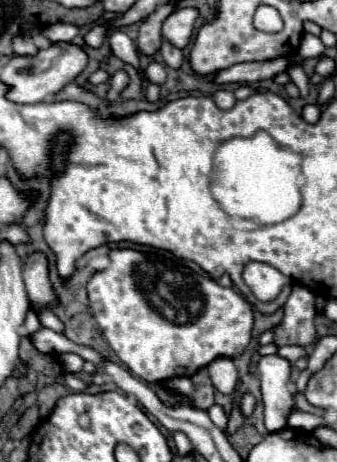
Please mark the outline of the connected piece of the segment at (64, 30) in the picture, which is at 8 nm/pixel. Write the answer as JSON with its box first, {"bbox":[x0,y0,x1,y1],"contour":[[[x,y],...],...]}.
{"bbox":[43,23,79,41],"contour":[[[57,23],[57,25],[49,25],[43,29],[43,35],[49,41],[71,41],[73,37],[77,37],[79,27],[77,25],[69,25],[69,23]]]}

